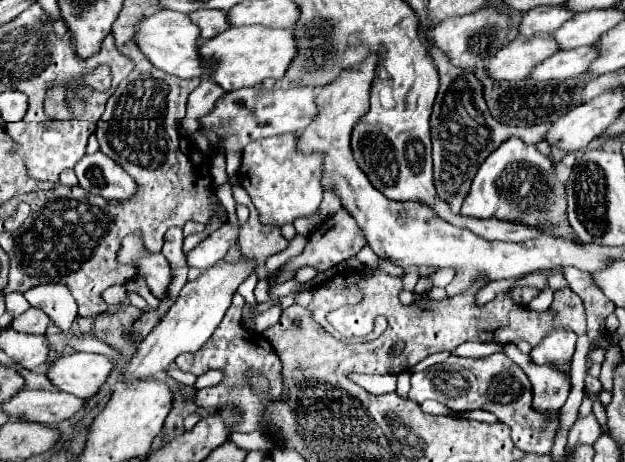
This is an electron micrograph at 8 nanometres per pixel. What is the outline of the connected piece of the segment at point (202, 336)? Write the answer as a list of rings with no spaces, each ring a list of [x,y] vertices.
[[[240,256],[236,262],[222,260],[220,264],[204,270],[200,278],[186,282],[180,290],[176,304],[166,312],[166,316],[156,324],[156,328],[140,342],[136,354],[132,356],[126,372],[130,380],[144,380],[154,376],[160,370],[166,370],[174,358],[182,352],[196,352],[200,346],[212,336],[212,332],[222,322],[226,310],[230,308],[232,296],[236,294],[238,286],[256,270],[256,260],[244,260]]]

